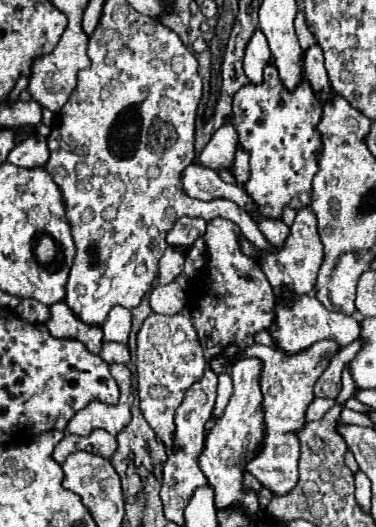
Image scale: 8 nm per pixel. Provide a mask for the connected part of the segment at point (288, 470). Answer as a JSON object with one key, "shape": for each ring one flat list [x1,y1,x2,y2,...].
{"shape":[[319,341,297,357,285,357,285,353,277,353,277,349,265,347,265,345,253,345,245,351,237,349,237,347,227,347,225,353,219,355,211,363,211,369,217,375,223,373,223,359,229,359,237,351,239,351,241,357,249,355,249,357,257,357,257,359,263,361,263,369,261,369,263,403,261,403,261,409,265,413,265,441,261,443,259,453,249,461,247,471,251,475,255,475,275,495,285,495,297,483,299,441,295,437,295,431,299,431,303,427,305,419,307,421,319,421,335,405,335,399,321,399,321,397,313,399,313,385,319,379,319,375,325,371,329,359,339,351,339,345,335,341]]}

